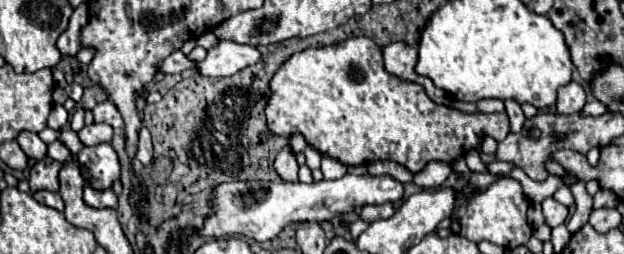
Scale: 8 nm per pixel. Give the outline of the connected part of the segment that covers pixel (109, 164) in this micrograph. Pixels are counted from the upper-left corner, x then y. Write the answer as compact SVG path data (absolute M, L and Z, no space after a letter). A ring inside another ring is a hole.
M111 143L83 147L77 153L85 185L93 189L109 189L119 179L119 159Z

